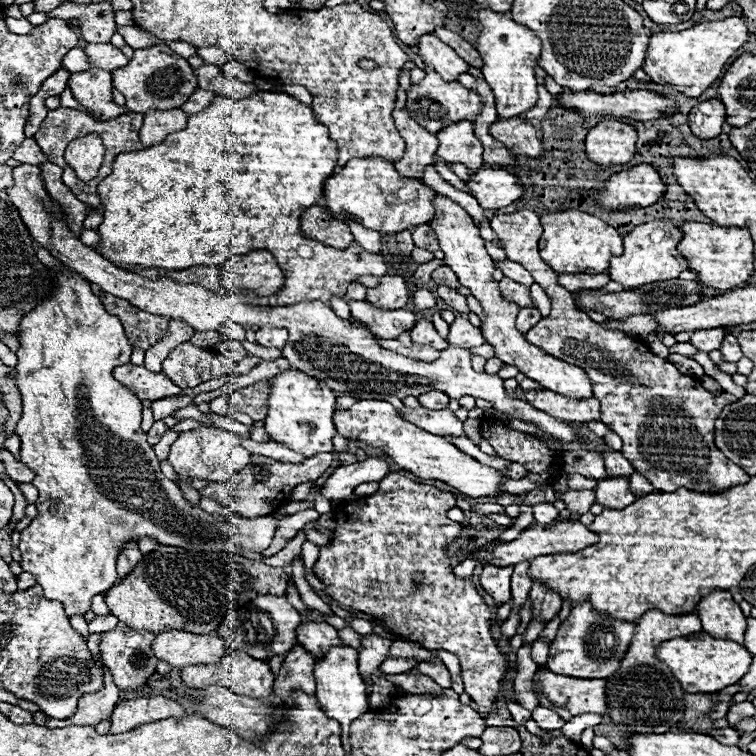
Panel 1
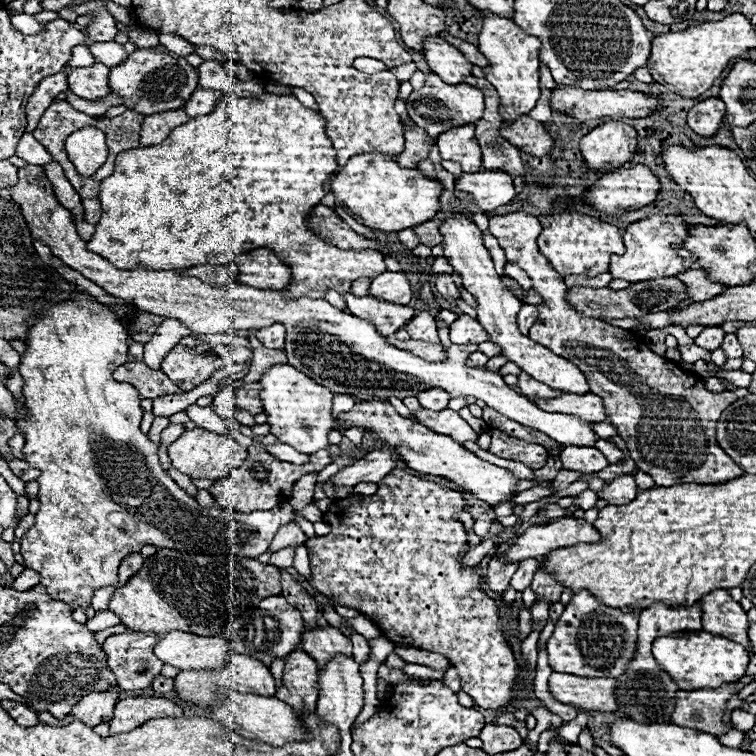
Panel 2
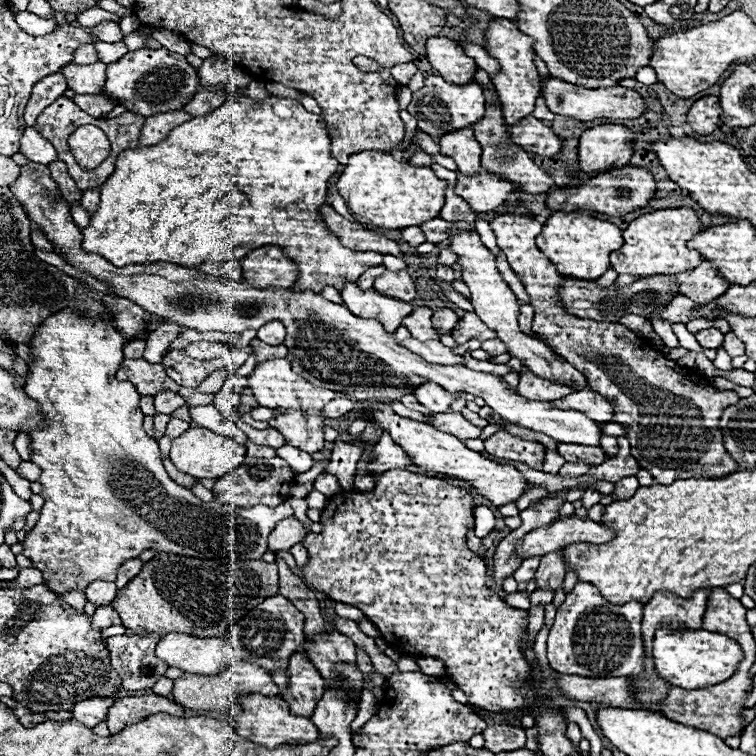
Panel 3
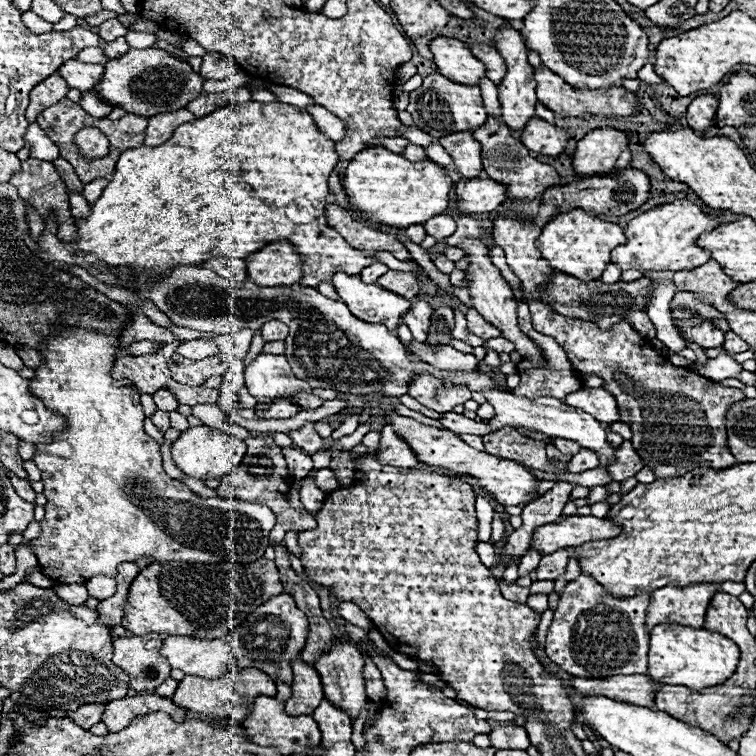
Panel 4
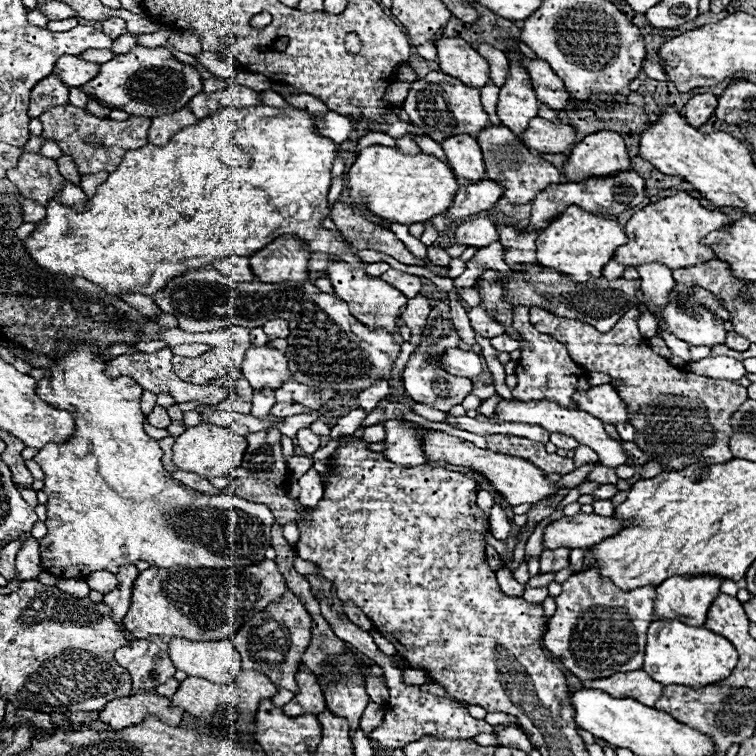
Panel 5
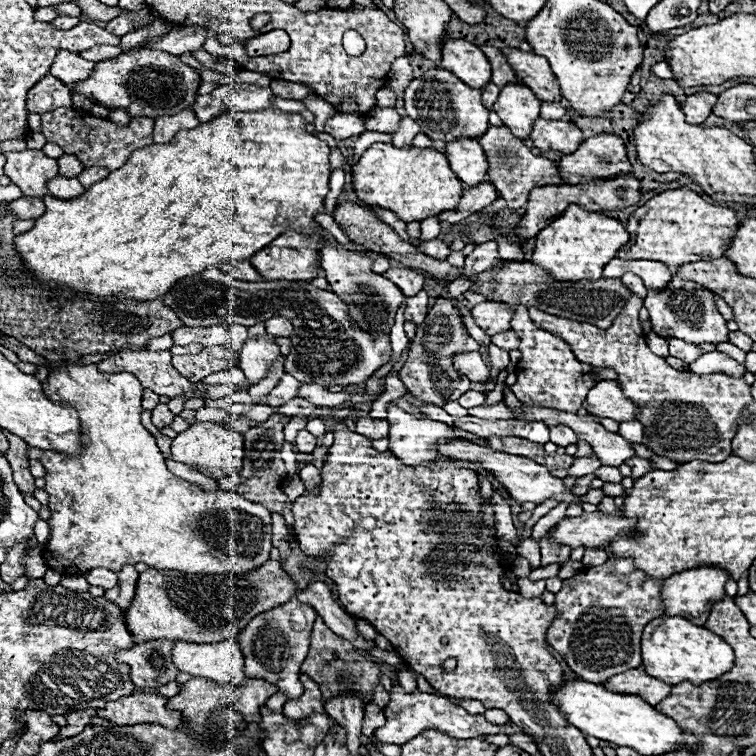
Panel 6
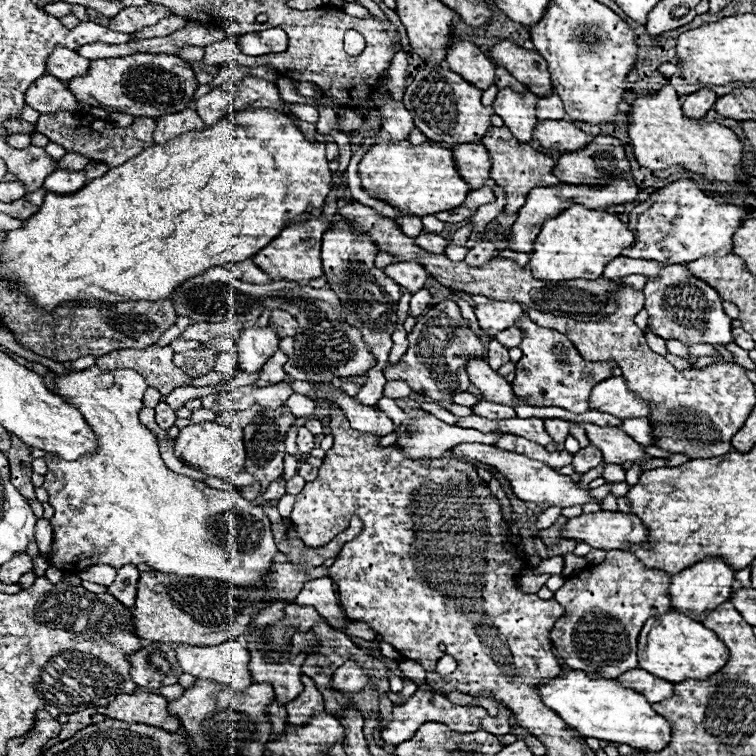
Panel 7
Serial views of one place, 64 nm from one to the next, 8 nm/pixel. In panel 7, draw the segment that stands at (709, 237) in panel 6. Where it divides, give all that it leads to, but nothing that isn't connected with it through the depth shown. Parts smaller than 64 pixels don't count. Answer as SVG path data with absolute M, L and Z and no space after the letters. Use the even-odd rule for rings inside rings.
M680 178L640 202L628 214L628 228L634 230L634 244L622 256L658 262L694 262L696 258L724 256L732 252L732 236L744 220L746 208L718 202L716 194L700 188L694 180Z

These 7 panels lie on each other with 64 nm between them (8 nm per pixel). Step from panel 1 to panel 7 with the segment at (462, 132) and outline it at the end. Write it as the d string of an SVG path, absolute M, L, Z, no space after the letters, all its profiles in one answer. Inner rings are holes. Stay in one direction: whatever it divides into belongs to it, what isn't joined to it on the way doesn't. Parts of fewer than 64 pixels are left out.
M460 144L454 146L456 160L460 162L460 174L472 186L472 190L486 186L490 178L490 156L482 144Z

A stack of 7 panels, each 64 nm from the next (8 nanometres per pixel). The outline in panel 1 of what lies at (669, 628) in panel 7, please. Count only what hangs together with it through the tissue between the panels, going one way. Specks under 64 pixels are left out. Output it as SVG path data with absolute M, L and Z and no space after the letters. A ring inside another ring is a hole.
M696 632L682 638L672 638L662 642L656 648L656 656L660 662L664 662L672 674L682 684L684 692L720 692L726 686L732 686L740 682L740 678L748 672L748 666L752 662L752 654L732 640L720 640L712 638L706 632Z

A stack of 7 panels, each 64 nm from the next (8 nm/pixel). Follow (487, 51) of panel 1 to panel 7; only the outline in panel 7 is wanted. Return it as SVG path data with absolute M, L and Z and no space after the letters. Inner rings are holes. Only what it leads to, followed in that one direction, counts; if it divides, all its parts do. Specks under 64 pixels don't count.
M502 88L496 94L496 100L492 104L498 116L506 122L510 132L524 144L532 142L532 130L538 122L534 110L536 110L536 96L532 92L528 94L516 94L514 90Z

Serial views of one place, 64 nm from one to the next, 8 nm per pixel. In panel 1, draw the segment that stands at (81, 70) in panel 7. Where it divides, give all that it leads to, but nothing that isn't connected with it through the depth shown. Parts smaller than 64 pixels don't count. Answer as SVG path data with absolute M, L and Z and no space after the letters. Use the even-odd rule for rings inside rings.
M90 68L84 72L70 74L68 80L74 96L92 112L92 118L104 122L108 118L116 118L126 112L124 106L112 102L112 82L110 72L100 68Z

